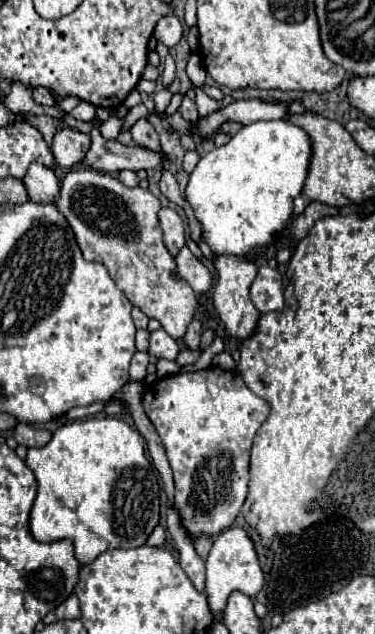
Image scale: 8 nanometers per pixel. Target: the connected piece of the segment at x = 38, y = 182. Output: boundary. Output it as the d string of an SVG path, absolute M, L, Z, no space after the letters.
M33 163L23 177L23 185L29 193L29 199L35 203L53 203L59 195L59 179L49 167Z

